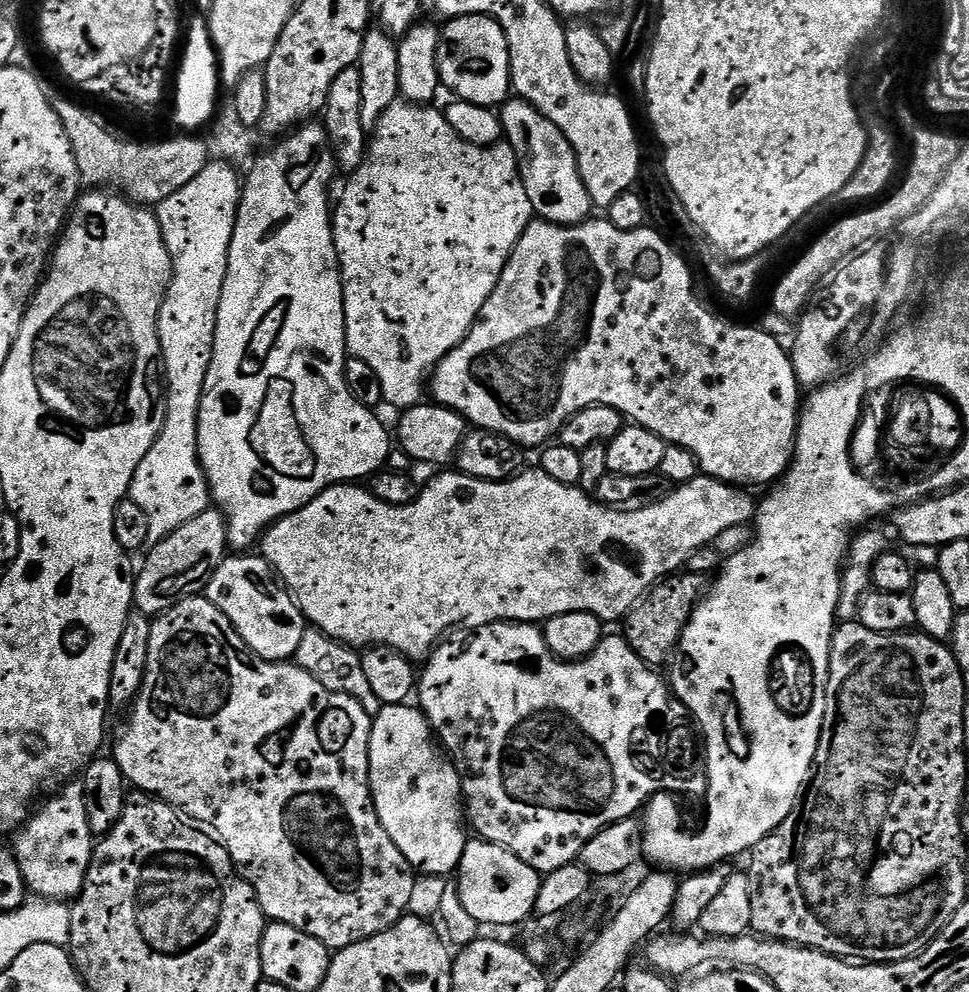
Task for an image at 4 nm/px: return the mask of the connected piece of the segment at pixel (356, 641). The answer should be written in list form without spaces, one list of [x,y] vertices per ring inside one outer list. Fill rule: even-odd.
[[[449,470],[436,476],[420,489],[420,496],[406,506],[390,506],[382,502],[367,487],[356,482],[334,484],[322,494],[318,494],[306,506],[297,512],[277,520],[262,537],[262,555],[285,588],[296,598],[296,605],[304,613],[304,619],[311,627],[319,628],[332,640],[339,640],[356,650],[369,646],[383,646],[398,650],[407,660],[423,662],[432,655],[432,649],[445,635],[447,628],[455,624],[465,624],[468,630],[475,630],[487,624],[501,622],[546,622],[558,614],[585,612],[594,614],[601,622],[608,620],[623,621],[628,611],[639,604],[657,583],[673,574],[679,573],[688,560],[700,548],[707,548],[726,530],[747,525],[754,516],[754,500],[747,496],[740,486],[723,484],[712,477],[699,475],[695,480],[673,487],[667,496],[645,508],[633,512],[623,512],[617,508],[608,508],[597,502],[579,486],[554,482],[550,474],[533,470],[521,471],[507,480],[479,480],[473,476],[463,476],[461,472]]]

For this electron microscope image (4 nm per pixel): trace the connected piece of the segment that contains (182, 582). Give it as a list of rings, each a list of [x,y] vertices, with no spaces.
[[[209,506],[205,512],[198,514],[198,518],[186,522],[186,526],[178,526],[174,534],[151,545],[152,553],[145,558],[140,572],[138,568],[135,573],[132,585],[135,611],[149,618],[159,618],[180,600],[201,595],[207,589],[216,567],[226,559],[229,548],[228,522],[215,506]]]

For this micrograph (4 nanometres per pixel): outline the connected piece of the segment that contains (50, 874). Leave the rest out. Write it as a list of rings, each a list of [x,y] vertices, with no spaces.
[[[69,782],[45,800],[48,801],[37,812],[35,809],[19,829],[14,855],[29,893],[45,900],[68,902],[84,889],[94,851],[83,783]]]

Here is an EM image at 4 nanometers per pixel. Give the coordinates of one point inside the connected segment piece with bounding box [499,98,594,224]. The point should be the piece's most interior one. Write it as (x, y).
(548, 167)

